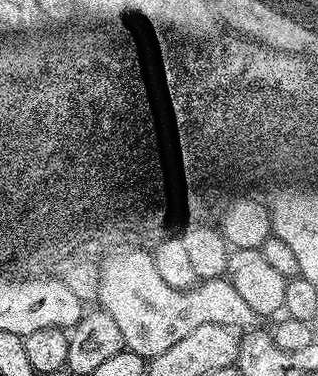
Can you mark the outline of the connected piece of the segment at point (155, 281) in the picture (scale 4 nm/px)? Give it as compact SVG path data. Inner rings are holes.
M125 248L120 252L110 253L104 261L100 263L97 275L96 301L100 309L115 316L115 324L119 324L119 332L123 332L125 349L135 352L140 358L148 360L159 356L159 352L167 352L171 344L183 340L183 336L195 332L195 328L200 328L203 324L219 324L230 328L238 328L237 326L253 328L256 327L253 325L259 322L259 315L243 301L243 296L239 296L239 292L235 292L228 277L206 278L198 281L189 289L180 290L171 287L159 276L153 255L148 249Z

